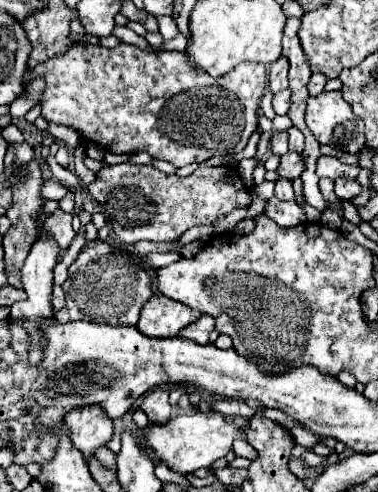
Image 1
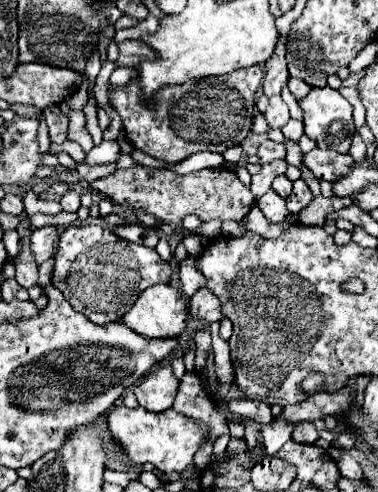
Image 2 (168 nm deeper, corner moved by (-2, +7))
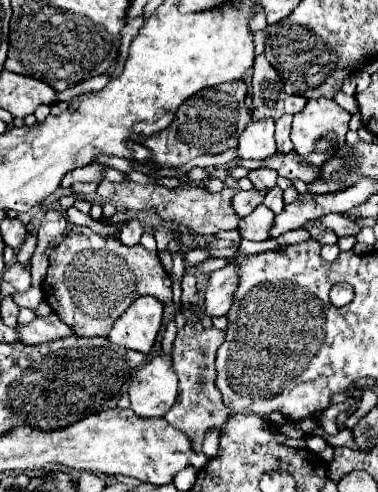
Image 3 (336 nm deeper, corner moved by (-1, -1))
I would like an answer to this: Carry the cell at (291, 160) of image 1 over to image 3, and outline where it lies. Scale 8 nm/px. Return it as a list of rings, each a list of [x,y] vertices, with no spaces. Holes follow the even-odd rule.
[[[252,188],[252,190],[240,190],[234,198],[232,198],[232,204],[234,204],[234,210],[240,218],[248,216],[258,204],[262,204],[264,196],[266,196],[266,188],[264,190],[258,190],[258,188]]]

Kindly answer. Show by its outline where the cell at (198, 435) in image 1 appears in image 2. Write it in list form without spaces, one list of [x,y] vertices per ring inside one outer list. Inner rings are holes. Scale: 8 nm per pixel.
[[[115,406],[105,414],[107,428],[113,436],[113,440],[123,448],[123,454],[127,456],[129,462],[133,464],[153,464],[165,474],[179,472],[183,474],[191,462],[193,454],[197,452],[199,444],[205,440],[207,432],[199,428],[193,420],[187,420],[187,416],[179,416],[173,408],[151,414],[143,406],[137,408],[127,408],[127,406]]]

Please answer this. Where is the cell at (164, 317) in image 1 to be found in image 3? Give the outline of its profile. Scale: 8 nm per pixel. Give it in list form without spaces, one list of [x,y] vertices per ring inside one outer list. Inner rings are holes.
[[[140,296],[130,308],[116,320],[108,334],[108,340],[130,350],[150,354],[156,336],[162,328],[164,304],[154,296]]]

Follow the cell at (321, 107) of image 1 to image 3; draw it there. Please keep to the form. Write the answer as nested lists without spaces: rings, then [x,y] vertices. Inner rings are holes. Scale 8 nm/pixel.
[[[318,98],[318,100],[308,100],[302,112],[294,114],[292,122],[292,142],[294,142],[294,152],[298,152],[306,162],[314,166],[322,166],[338,148],[344,148],[346,144],[346,132],[348,132],[348,120],[350,114],[340,108],[334,100],[328,98]]]

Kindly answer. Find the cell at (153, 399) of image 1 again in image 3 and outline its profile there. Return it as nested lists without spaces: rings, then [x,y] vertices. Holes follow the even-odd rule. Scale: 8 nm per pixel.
[[[152,354],[150,362],[146,362],[140,370],[136,370],[130,380],[128,394],[132,400],[132,410],[142,418],[162,418],[178,398],[176,384],[178,384],[178,378],[172,368],[172,360],[164,354]]]

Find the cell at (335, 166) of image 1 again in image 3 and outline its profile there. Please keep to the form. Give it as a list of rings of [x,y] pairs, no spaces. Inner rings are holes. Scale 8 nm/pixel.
[[[288,152],[288,154],[274,154],[264,162],[266,168],[274,168],[278,172],[278,176],[286,176],[290,180],[304,180],[304,182],[314,182],[318,180],[318,172],[320,168],[310,168],[310,164],[306,164],[306,160],[302,160],[302,156],[298,156],[296,152]]]

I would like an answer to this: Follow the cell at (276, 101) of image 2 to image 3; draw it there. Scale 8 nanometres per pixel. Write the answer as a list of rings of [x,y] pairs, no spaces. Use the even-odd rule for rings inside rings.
[[[260,120],[260,122],[250,122],[246,126],[246,130],[240,136],[240,144],[238,144],[238,158],[266,158],[270,156],[270,152],[276,152],[275,142],[275,124],[276,120]]]

